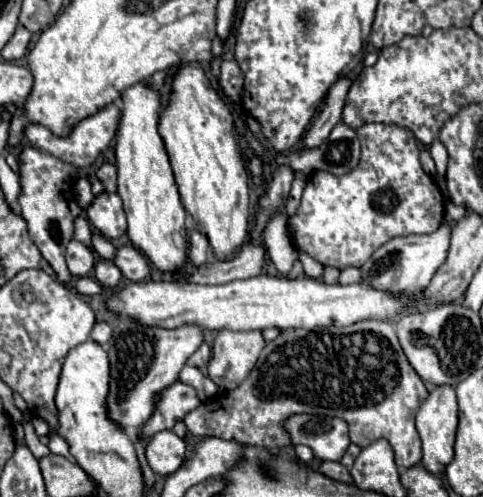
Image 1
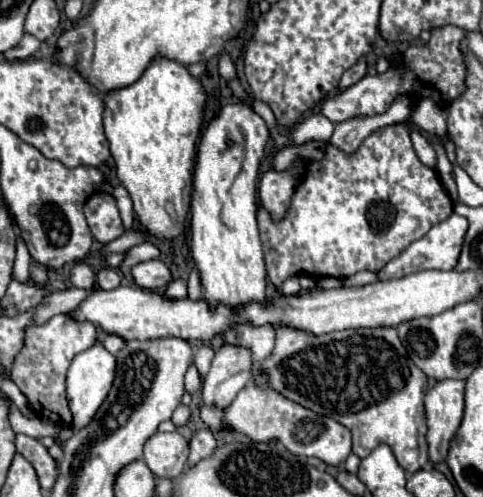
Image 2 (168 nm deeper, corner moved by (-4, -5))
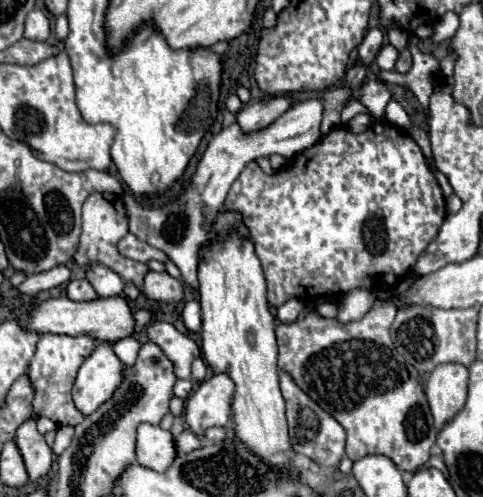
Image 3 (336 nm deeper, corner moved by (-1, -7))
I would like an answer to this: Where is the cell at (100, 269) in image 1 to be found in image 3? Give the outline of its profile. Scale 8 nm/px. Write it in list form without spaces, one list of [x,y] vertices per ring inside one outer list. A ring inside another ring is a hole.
[[[101,264],[89,266],[89,270],[85,272],[85,278],[91,282],[91,286],[95,288],[95,292],[101,298],[113,298],[113,296],[121,296],[123,294],[125,282],[121,280],[119,274],[115,274],[107,266],[101,266]]]

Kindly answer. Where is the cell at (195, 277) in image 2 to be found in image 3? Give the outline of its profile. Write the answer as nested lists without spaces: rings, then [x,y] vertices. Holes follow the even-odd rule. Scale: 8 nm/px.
[[[197,300],[185,302],[185,308],[183,308],[183,322],[185,322],[187,330],[199,332],[199,328],[201,328],[201,308],[199,308],[199,302],[197,302]]]

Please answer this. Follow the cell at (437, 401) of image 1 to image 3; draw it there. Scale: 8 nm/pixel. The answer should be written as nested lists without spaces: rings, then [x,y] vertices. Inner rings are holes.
[[[439,364],[425,388],[435,426],[437,430],[463,408],[463,400],[467,398],[467,368],[461,364]]]

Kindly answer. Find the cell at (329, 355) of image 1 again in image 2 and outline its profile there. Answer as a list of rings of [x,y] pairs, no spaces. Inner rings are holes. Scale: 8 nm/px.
[[[278,328],[276,346],[272,354],[262,362],[260,374],[266,374],[270,388],[282,394],[284,398],[346,426],[352,432],[352,452],[360,458],[366,458],[378,444],[388,444],[398,464],[406,472],[416,472],[428,466],[424,422],[424,394],[428,378],[426,374],[422,374],[420,368],[410,362],[396,328],[358,328],[330,332],[322,336],[292,328]]]

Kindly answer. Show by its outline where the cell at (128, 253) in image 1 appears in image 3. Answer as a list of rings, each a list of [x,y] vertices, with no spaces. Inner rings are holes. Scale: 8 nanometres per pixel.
[[[147,272],[145,276],[145,296],[157,302],[181,302],[183,300],[183,284],[171,278],[167,272]]]

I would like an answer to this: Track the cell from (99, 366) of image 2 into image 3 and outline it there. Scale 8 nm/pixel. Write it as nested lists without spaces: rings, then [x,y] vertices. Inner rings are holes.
[[[107,342],[99,344],[79,368],[73,386],[75,406],[85,416],[93,414],[103,402],[107,402],[113,396],[113,392],[119,388],[121,382],[123,382],[123,364],[115,356],[113,346]]]

